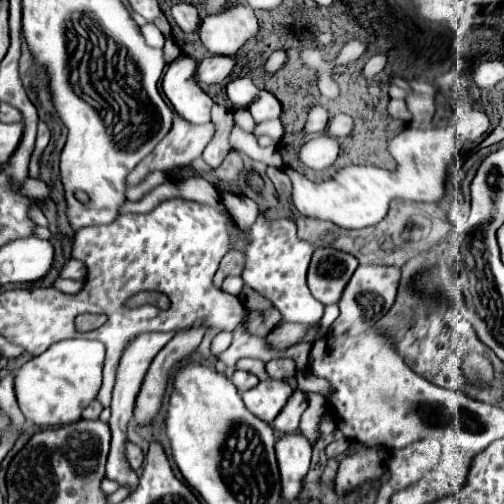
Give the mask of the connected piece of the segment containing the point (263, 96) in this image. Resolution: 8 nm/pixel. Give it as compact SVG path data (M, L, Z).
M263 90L259 94L259 98L247 110L253 112L253 118L257 122L261 122L261 120L267 120L267 118L279 118L281 104L279 104L279 100L273 94L269 94L269 92Z

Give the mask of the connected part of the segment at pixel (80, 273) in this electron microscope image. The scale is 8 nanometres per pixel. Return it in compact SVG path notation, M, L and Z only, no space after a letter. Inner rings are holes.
M69 258L59 272L61 278L71 278L71 280L83 280L85 274L87 274L85 264L81 264L79 260L73 260L73 258Z

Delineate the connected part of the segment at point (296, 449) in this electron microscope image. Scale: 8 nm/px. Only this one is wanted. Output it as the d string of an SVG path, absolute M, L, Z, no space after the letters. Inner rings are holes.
M295 432L293 436L279 438L275 444L275 452L277 452L281 484L283 484L281 498L295 500L297 494L301 492L301 482L309 470L311 444L303 434Z

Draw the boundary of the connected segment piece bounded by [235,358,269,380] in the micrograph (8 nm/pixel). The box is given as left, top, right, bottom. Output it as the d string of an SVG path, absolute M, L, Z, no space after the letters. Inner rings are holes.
M241 358L241 360L237 360L235 368L237 368L237 370L253 372L259 380L269 378L269 376L267 376L267 372L265 372L265 362L261 362L261 360L257 360L257 358Z

